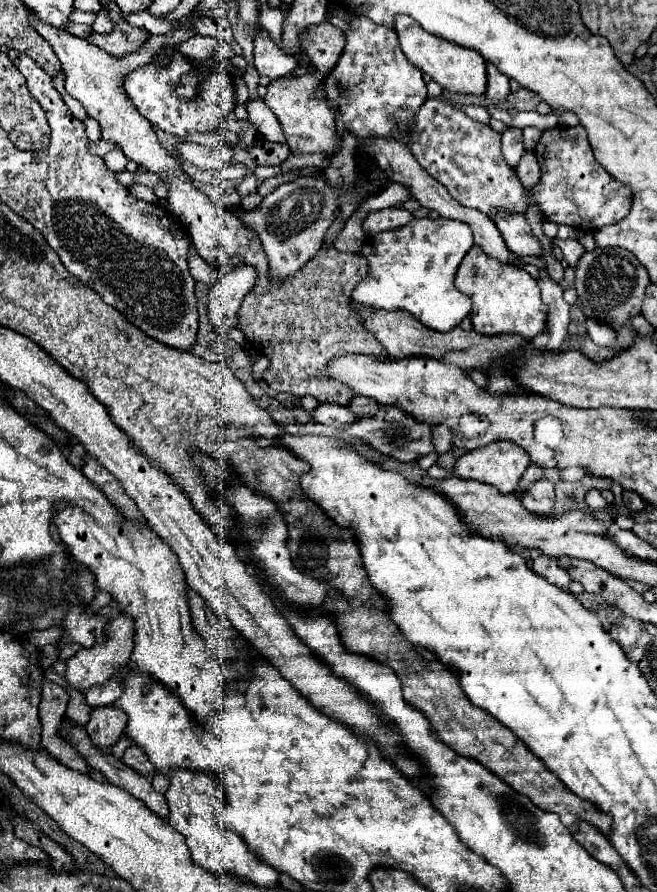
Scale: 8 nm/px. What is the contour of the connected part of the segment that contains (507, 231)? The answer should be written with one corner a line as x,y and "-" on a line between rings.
493,210
489,218
495,222
507,248
513,254
517,256
541,256
543,254
523,214
505,214
505,210

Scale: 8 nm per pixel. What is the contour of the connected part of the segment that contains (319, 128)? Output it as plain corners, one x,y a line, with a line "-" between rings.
281,76
275,78
269,86
267,86
267,94
265,94
265,104
273,110
273,114
279,118
283,132
285,132
285,140
291,148
293,154
307,154
307,152
325,152
325,154
333,154
341,142
337,140
337,132
335,132
335,122
333,122
333,114
331,110
325,106
325,102
321,100
319,94
319,86
323,82
323,76

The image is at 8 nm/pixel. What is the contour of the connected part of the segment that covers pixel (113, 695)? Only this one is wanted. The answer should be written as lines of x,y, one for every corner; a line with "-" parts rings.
109,678
105,684
99,684
99,686
93,686
85,698
87,698
87,704
91,708
99,708
99,706
107,706
107,704
113,704
119,696
121,696
121,686
119,686
119,678

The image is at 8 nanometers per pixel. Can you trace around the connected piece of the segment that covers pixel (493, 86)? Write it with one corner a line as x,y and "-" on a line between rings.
487,64
487,98
501,102
509,92
509,78
501,74
493,64

